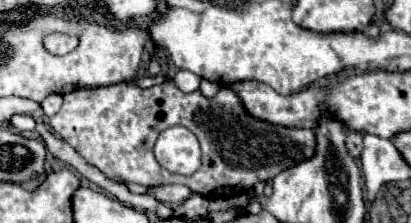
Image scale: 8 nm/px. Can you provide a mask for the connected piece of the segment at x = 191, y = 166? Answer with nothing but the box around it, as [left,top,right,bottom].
[153,126,201,176]

